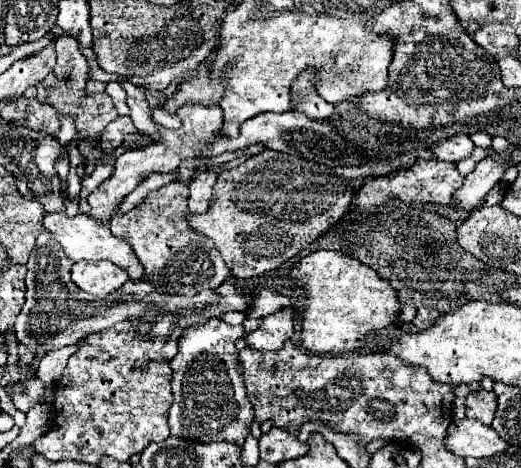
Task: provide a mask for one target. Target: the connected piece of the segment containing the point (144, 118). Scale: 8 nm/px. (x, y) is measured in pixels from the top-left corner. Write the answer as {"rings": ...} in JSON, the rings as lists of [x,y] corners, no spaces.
{"rings":[[[122,80],[120,84],[122,84],[122,88],[128,94],[128,100],[126,102],[128,102],[130,110],[132,110],[130,118],[134,120],[134,126],[142,134],[148,134],[152,138],[152,142],[158,142],[160,140],[160,126],[152,120],[152,114],[150,114],[152,110],[150,110],[150,106],[146,102],[144,90],[138,88],[138,86],[134,86],[134,84],[130,84],[130,82],[126,82],[126,80]]]}

